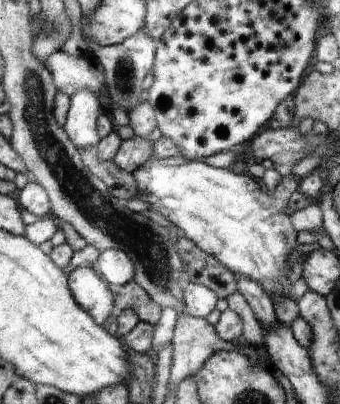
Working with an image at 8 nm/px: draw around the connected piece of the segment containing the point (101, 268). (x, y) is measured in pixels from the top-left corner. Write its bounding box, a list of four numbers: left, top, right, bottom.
[92,249,135,288]

